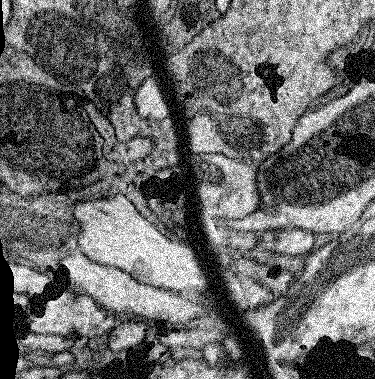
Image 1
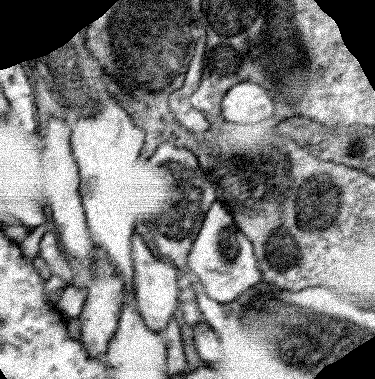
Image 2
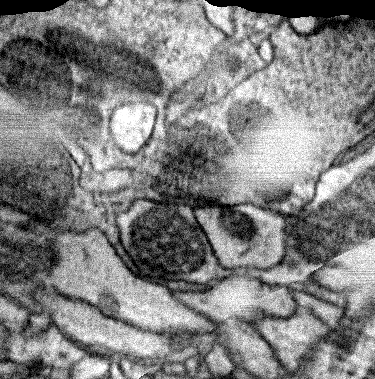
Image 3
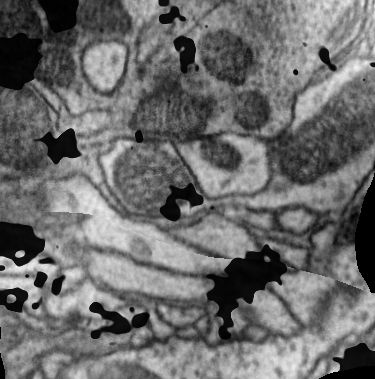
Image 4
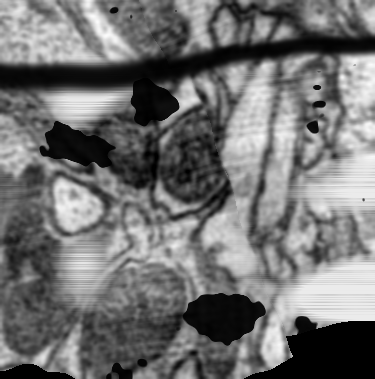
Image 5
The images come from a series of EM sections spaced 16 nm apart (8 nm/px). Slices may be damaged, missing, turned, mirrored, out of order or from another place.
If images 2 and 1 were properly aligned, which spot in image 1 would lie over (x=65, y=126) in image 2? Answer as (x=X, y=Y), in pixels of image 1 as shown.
(x=78, y=258)

